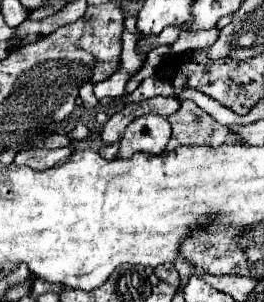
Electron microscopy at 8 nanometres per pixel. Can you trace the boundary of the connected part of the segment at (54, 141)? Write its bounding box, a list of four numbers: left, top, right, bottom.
[44,135,74,149]

